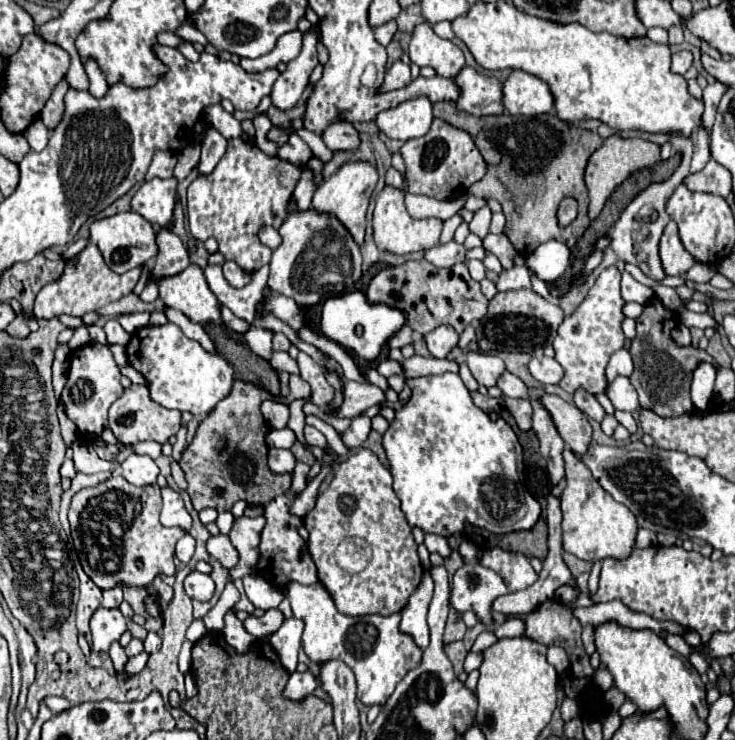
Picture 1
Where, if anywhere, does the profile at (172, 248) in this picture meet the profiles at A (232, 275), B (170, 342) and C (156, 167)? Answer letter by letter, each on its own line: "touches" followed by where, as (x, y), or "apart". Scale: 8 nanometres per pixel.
A: apart
B: apart
C: apart

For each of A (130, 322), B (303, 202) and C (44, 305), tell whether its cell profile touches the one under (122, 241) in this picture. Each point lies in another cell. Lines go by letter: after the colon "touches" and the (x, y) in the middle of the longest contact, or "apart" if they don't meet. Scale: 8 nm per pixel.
A: apart
B: apart
C: touches (107, 264)

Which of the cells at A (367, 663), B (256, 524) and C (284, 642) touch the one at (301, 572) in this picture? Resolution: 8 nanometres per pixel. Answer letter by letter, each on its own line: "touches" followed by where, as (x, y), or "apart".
A: touches (300, 583)
B: touches (258, 544)
C: apart

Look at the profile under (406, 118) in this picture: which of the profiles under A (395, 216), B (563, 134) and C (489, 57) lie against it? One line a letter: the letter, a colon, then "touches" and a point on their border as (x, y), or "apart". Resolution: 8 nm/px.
A: apart
B: touches (432, 110)
C: apart

